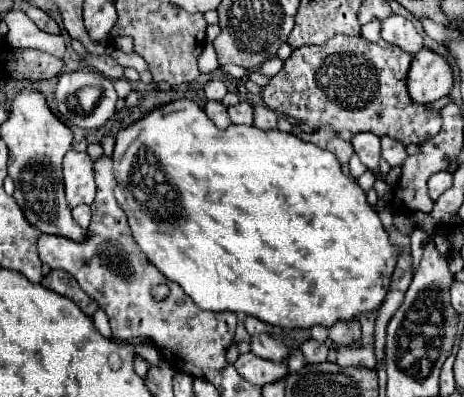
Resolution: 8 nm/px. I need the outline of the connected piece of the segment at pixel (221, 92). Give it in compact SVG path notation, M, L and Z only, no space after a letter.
M211 79L207 85L205 85L205 97L207 99L215 99L215 101L221 101L227 93L227 87L223 81L217 81L217 79Z

